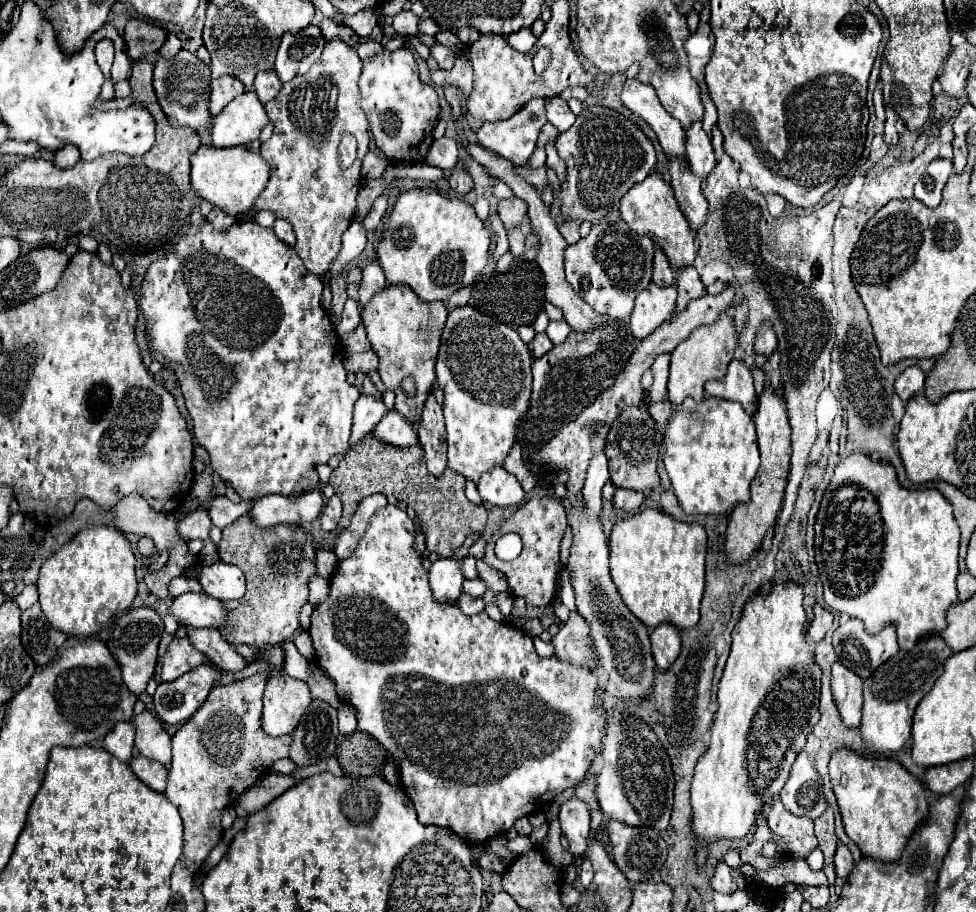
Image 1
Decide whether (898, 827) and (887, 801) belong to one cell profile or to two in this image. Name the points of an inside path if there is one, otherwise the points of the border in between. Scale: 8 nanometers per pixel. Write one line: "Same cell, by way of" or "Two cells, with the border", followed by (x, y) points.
Same cell, by way of (898, 815)

